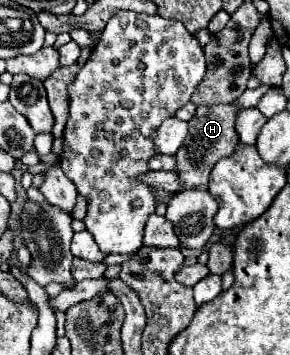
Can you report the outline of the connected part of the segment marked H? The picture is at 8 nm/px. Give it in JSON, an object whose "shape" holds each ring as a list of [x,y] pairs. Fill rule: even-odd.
{"shape":[[[235,103],[197,107],[197,113],[189,121],[189,137],[185,139],[185,145],[181,145],[181,149],[175,153],[175,157],[177,157],[175,175],[179,177],[181,191],[207,189],[207,181],[209,181],[209,173],[211,173],[213,165],[219,159],[229,157],[229,153],[233,153],[233,149],[239,145],[235,121],[237,121],[237,113],[241,113],[241,109],[243,107],[239,107]]]}

